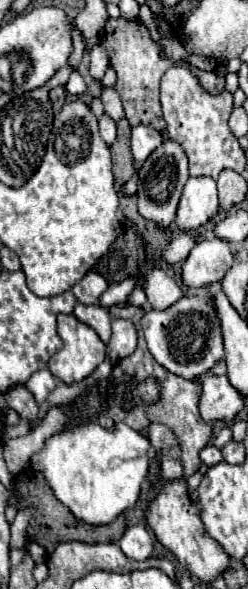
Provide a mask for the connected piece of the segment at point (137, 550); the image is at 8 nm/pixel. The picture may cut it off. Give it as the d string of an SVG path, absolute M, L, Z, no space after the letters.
M134 524L126 528L118 544L122 552L132 560L146 560L152 554L152 538L142 524Z

